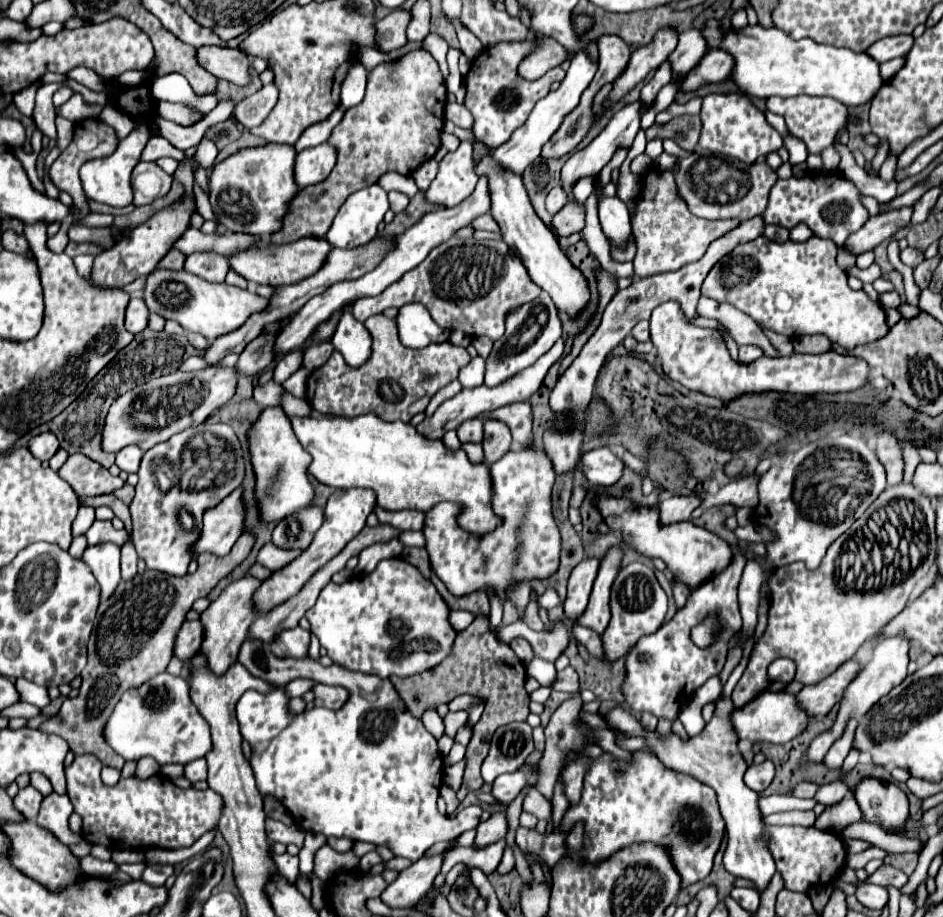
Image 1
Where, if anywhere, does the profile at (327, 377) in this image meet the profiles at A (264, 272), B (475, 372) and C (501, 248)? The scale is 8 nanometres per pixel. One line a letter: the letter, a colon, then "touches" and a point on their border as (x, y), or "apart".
A: apart
B: touches (461, 368)
C: touches (372, 316)

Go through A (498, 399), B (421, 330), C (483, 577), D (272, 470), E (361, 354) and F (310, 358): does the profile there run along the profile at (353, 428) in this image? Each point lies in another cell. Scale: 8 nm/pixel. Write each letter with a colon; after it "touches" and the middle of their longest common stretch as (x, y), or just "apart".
A: touches (426, 436)
B: apart
C: touches (460, 510)
D: touches (301, 444)
E: apart
F: apart

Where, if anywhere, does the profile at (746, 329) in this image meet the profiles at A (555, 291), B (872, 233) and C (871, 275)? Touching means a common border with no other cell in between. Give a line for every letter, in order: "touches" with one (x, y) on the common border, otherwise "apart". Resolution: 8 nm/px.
A: apart
B: apart
C: apart

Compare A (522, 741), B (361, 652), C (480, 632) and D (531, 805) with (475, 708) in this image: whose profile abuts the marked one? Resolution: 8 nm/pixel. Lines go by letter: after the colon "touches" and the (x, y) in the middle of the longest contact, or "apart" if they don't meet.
A: apart
B: apart
C: touches (473, 696)
D: apart

